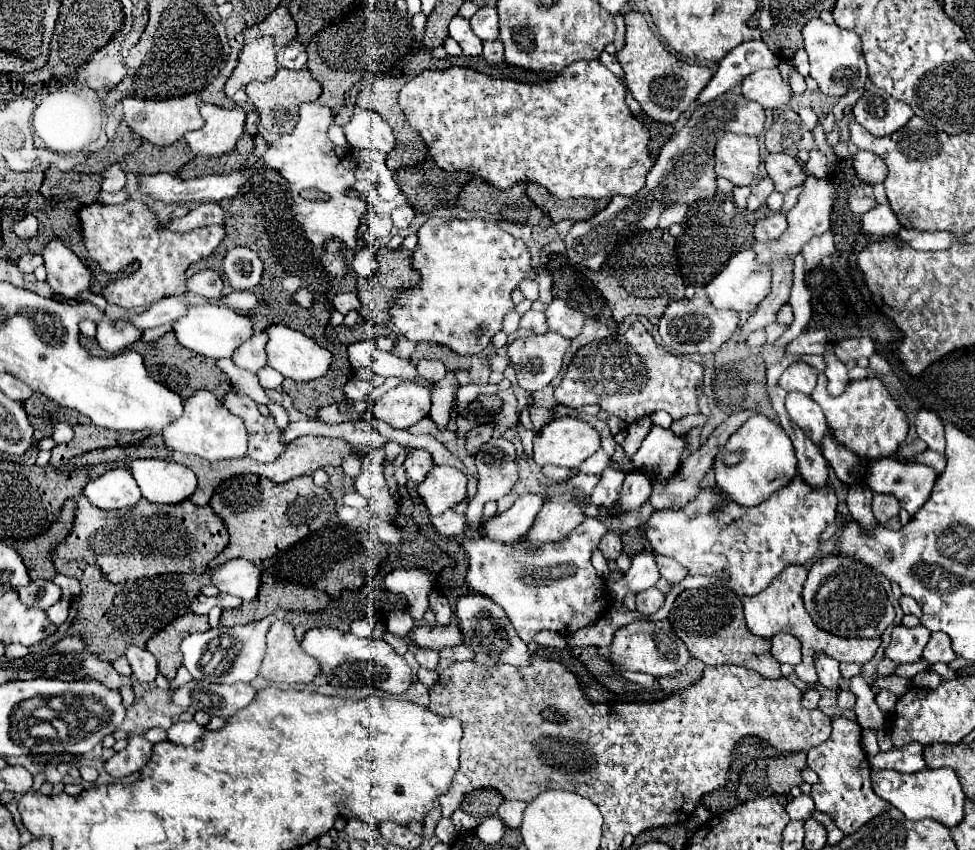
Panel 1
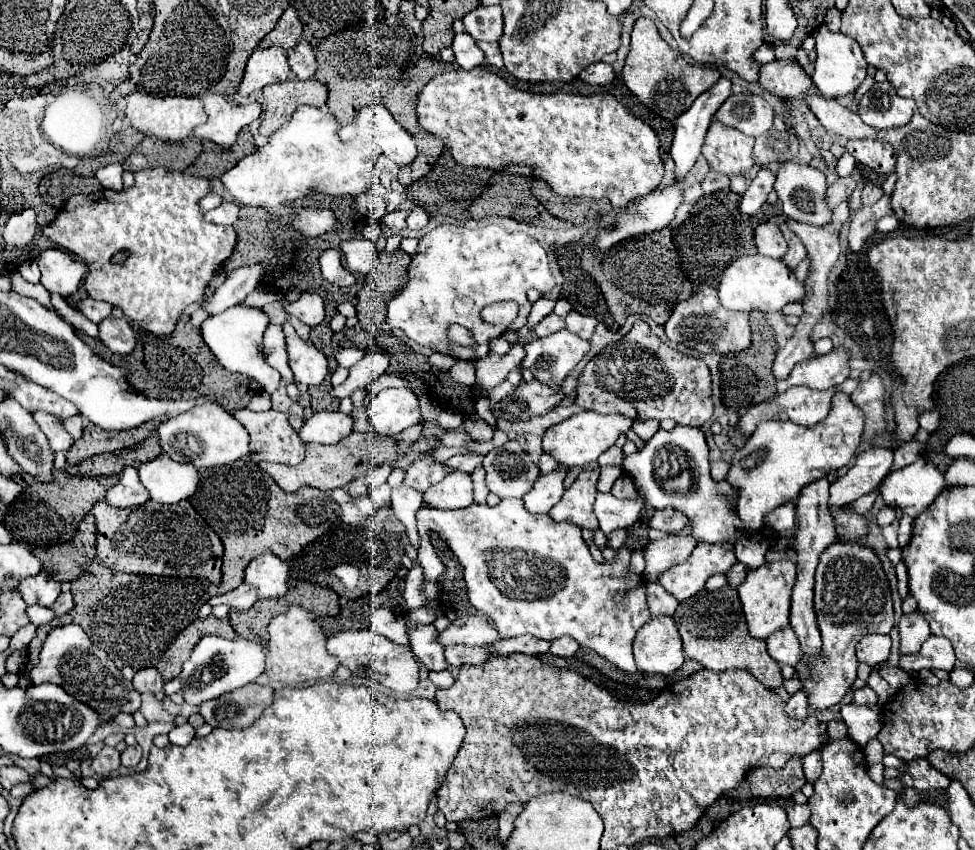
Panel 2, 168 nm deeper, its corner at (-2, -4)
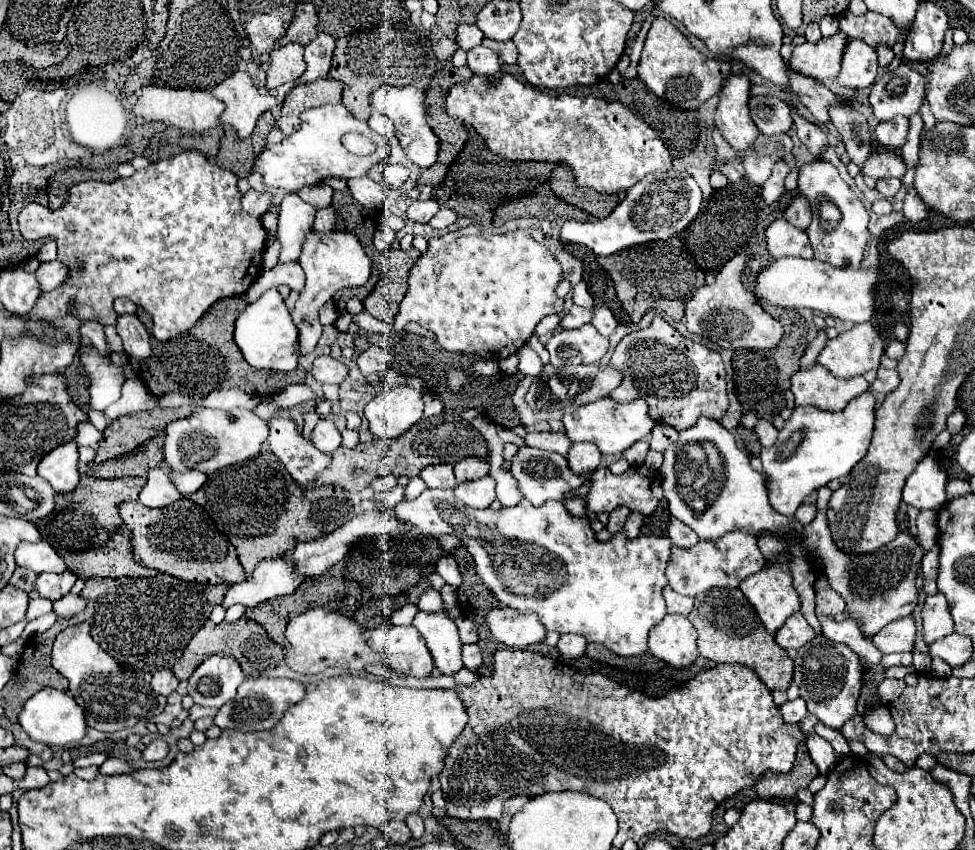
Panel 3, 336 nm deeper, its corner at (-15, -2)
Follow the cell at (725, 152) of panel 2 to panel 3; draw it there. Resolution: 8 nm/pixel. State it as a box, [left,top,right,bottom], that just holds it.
[715,73,759,153]

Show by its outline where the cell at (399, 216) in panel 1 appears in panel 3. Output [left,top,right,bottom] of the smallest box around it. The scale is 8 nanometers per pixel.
[429,209,457,229]

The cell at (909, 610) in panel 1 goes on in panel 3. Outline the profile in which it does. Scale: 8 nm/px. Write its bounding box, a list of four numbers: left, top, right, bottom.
[917,511,937,551]

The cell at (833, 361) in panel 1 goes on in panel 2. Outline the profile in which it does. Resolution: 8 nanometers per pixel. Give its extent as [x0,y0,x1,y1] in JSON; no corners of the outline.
[726,393,864,535]

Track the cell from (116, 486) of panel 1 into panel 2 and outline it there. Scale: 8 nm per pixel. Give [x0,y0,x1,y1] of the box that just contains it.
[106,467,150,507]

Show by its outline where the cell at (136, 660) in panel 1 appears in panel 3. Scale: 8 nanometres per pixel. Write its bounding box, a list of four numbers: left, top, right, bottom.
[151,669,179,697]

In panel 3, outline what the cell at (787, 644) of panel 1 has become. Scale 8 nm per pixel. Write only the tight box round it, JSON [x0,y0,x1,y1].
[775,613,815,649]

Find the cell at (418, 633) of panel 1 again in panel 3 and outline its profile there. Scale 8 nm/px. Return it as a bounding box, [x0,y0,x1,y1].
[485,609,545,649]

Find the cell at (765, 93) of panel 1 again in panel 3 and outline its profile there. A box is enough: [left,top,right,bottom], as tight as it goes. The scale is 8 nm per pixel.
[789,31,847,81]

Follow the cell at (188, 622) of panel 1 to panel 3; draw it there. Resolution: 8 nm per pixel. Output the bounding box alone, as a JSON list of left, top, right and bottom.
[173,617,283,681]

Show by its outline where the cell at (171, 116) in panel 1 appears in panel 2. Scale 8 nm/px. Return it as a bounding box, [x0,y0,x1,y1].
[126,93,206,141]

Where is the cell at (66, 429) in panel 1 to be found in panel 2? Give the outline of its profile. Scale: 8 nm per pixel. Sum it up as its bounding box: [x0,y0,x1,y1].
[64,417,86,439]

